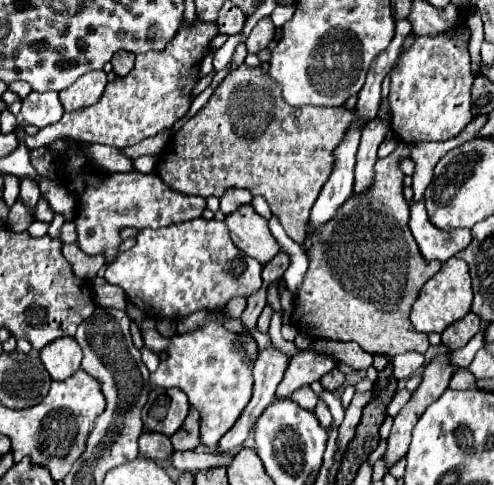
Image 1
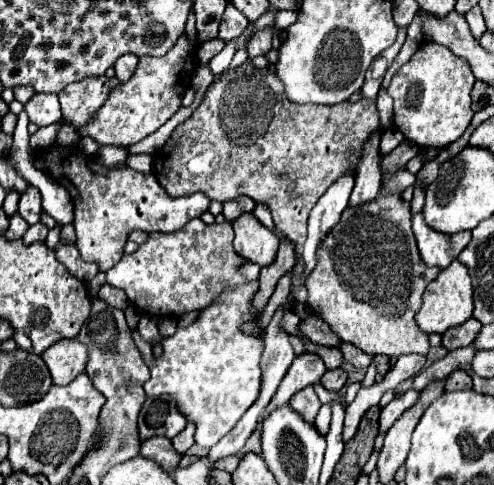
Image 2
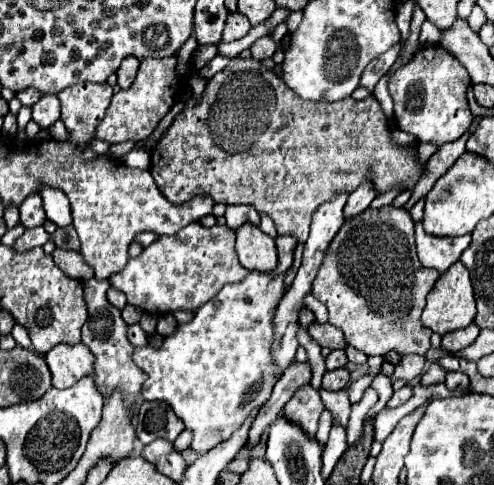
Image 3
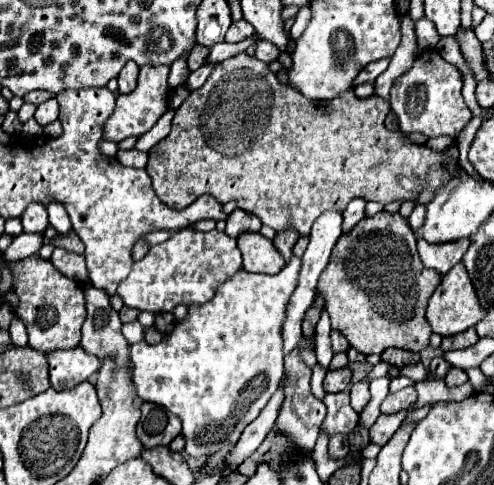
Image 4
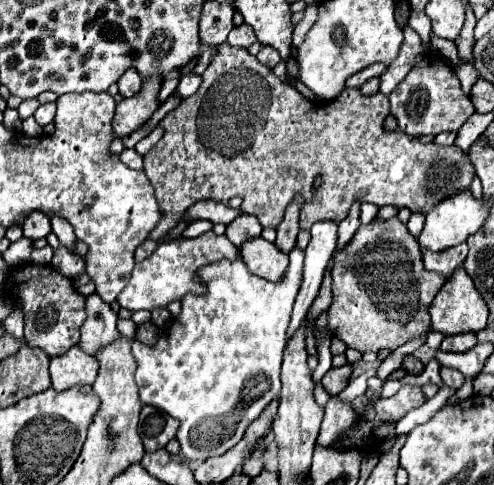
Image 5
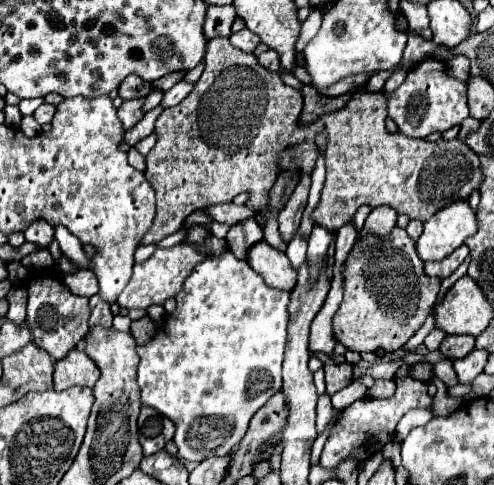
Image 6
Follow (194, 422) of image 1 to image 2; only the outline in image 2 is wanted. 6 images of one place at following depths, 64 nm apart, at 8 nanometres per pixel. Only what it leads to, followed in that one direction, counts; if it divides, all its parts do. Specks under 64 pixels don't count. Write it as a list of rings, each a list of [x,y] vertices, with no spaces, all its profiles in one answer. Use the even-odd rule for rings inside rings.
[[[188,422],[186,424],[186,428],[176,436],[176,438],[172,438],[172,444],[174,444],[174,450],[178,452],[178,454],[186,454],[192,446],[194,446],[194,432],[196,432],[196,424],[192,422]]]

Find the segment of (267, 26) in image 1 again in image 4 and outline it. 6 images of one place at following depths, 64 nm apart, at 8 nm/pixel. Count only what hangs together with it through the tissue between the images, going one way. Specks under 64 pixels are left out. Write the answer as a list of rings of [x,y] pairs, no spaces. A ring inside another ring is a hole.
[[[258,40],[256,42],[256,58],[258,60],[262,60],[262,62],[272,62],[272,60],[276,60],[278,58],[278,54],[280,54],[280,50],[278,50],[278,46],[276,44],[272,44],[272,42],[268,42],[268,40]]]

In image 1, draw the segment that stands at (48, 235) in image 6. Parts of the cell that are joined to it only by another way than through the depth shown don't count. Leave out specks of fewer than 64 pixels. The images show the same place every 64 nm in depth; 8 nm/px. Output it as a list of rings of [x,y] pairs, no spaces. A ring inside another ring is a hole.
[[[22,178],[20,180],[20,198],[22,202],[30,208],[30,212],[34,214],[34,208],[36,208],[36,202],[40,198],[40,188],[38,188],[38,182],[34,178]]]

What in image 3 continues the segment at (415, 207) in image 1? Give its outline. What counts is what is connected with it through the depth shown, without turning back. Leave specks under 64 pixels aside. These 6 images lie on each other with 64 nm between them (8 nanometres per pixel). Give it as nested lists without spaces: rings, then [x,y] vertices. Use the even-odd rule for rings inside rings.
[[[416,222],[418,258],[426,268],[446,272],[446,268],[450,268],[460,258],[460,254],[468,248],[468,244],[470,244],[470,234],[458,238],[432,236],[422,228],[422,222]]]

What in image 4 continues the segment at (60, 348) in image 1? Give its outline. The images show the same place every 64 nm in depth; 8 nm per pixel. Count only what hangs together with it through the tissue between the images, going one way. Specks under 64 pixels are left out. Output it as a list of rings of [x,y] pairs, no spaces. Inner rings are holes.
[[[82,346],[50,352],[48,364],[50,364],[50,382],[54,390],[74,388],[76,384],[88,380],[100,368],[100,360],[84,352]]]

